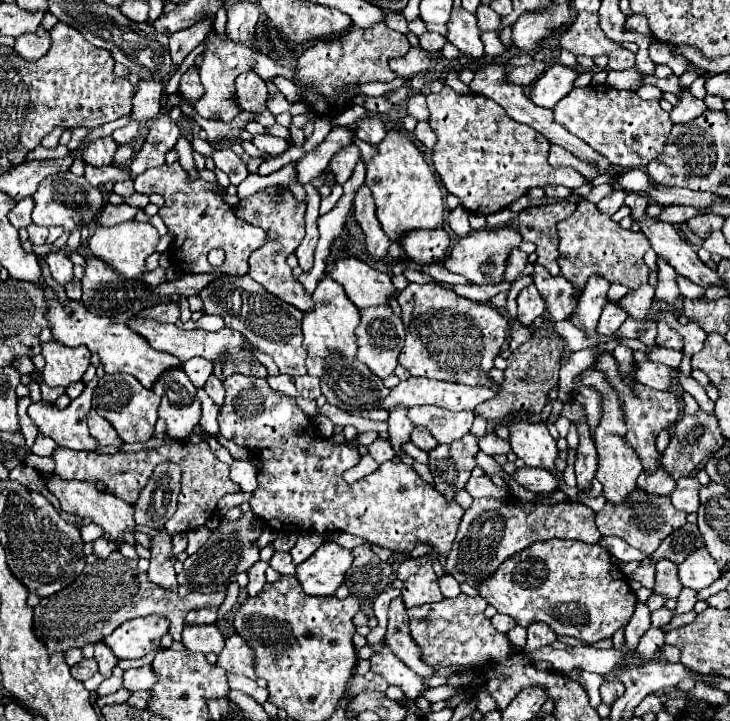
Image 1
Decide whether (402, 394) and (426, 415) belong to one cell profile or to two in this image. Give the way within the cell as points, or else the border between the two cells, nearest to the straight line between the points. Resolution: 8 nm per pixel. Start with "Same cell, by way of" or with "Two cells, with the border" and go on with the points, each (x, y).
Two cells, with the border (407, 409), (416, 406), (434, 405), (445, 408), (446, 410), (452, 410), (452, 412), (461, 412), (462, 410), (474, 411)

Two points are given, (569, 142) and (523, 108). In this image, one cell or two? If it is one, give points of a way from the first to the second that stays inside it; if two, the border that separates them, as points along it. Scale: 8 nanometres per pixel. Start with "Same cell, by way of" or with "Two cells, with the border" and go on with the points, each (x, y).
Same cell, by way of (546, 125)

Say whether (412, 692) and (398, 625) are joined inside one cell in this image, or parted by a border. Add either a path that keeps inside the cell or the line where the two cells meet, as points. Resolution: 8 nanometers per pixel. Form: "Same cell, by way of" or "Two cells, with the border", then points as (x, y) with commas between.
Two cells, with the border (384, 645), (392, 650), (408, 668), (411, 668), (417, 675), (423, 677)

